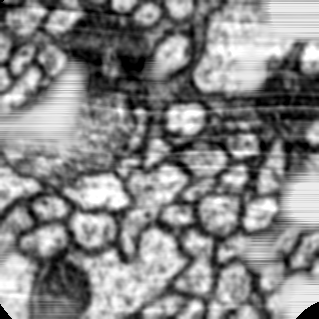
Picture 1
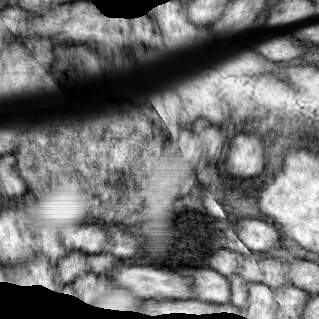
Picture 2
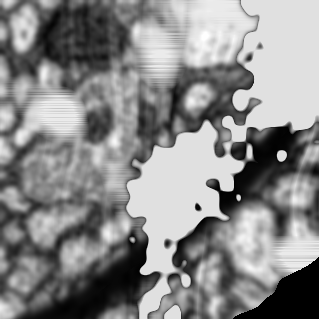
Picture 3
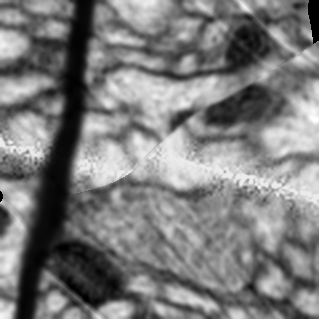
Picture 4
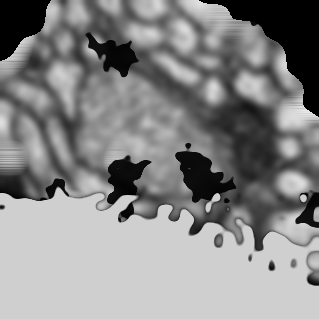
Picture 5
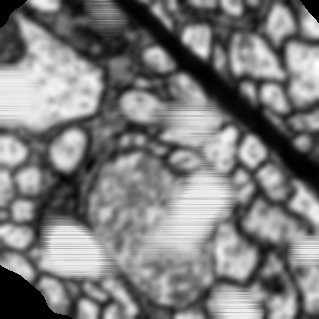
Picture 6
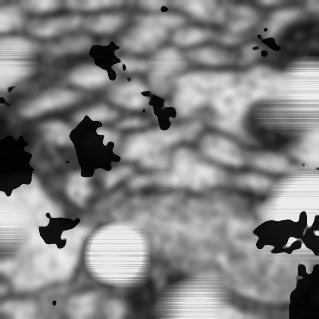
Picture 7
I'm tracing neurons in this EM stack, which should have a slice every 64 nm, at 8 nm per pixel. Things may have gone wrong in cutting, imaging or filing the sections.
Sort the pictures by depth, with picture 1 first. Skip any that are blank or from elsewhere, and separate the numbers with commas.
1, 7, 5, 6, 4, 2, 3

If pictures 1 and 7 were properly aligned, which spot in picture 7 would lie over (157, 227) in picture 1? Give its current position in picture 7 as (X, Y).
(184, 115)

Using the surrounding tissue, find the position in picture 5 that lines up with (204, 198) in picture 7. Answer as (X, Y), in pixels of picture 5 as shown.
(95, 161)

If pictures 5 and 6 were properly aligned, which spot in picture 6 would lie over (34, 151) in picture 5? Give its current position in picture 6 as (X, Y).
(274, 180)

